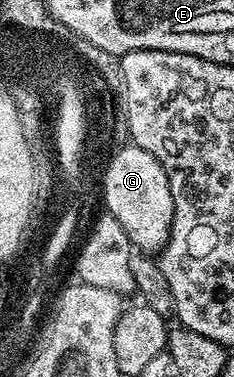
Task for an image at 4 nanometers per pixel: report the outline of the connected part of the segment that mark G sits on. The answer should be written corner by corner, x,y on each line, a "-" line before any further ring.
132,144
122,145
108,159
103,187
103,206
104,202
104,209
112,218
119,220
119,224
123,224
130,243
138,251
160,252
168,245
169,233
173,228
173,197
171,196
171,188
165,170
157,163
155,156
151,156
143,148

